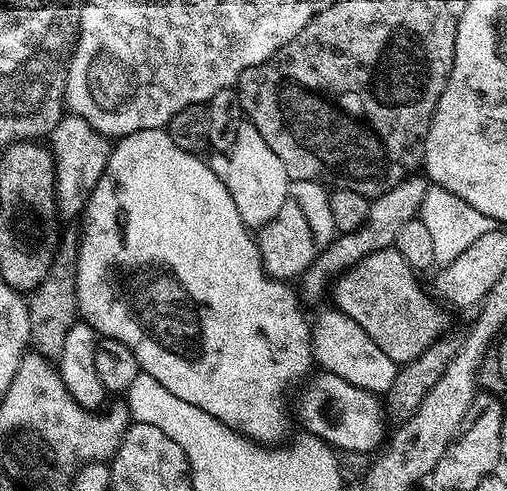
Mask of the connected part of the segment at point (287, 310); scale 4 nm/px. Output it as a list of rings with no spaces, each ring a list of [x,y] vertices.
[[[144,129],[137,131],[131,135],[121,136],[113,144],[110,152],[110,160],[104,169],[104,173],[100,177],[100,181],[92,189],[90,199],[86,203],[86,209],[80,216],[80,224],[82,223],[82,240],[76,243],[78,249],[78,272],[76,273],[76,293],[78,294],[78,313],[79,316],[98,332],[99,336],[107,339],[115,339],[124,345],[128,345],[128,349],[132,349],[132,353],[136,357],[139,368],[145,374],[156,377],[156,381],[160,381],[160,385],[164,385],[164,389],[168,389],[168,393],[176,393],[176,397],[180,397],[184,401],[188,401],[192,405],[196,405],[200,409],[204,409],[204,413],[212,413],[212,417],[216,417],[234,430],[238,430],[242,434],[248,434],[251,438],[261,439],[264,441],[272,441],[276,435],[282,431],[282,394],[286,391],[286,386],[293,379],[301,380],[303,376],[311,370],[312,367],[312,327],[302,316],[304,310],[303,304],[300,302],[299,296],[296,294],[293,286],[287,285],[283,280],[271,279],[266,271],[262,268],[262,254],[258,251],[258,244],[255,236],[248,230],[247,225],[243,223],[240,213],[237,212],[236,205],[233,203],[232,197],[229,195],[228,189],[225,187],[224,181],[220,179],[210,168],[209,162],[205,158],[193,155],[192,153],[184,153],[184,149],[180,149],[180,145],[176,145],[176,141],[172,141],[169,130],[166,129]]]

